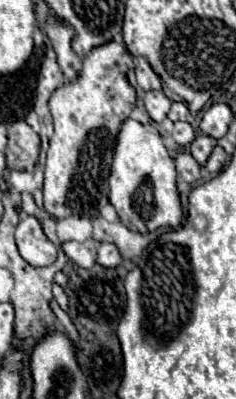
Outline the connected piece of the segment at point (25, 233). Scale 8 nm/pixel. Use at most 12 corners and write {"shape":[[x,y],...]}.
{"shape":[[20,216],[16,246],[36,268],[54,264],[58,248],[38,218]]}

